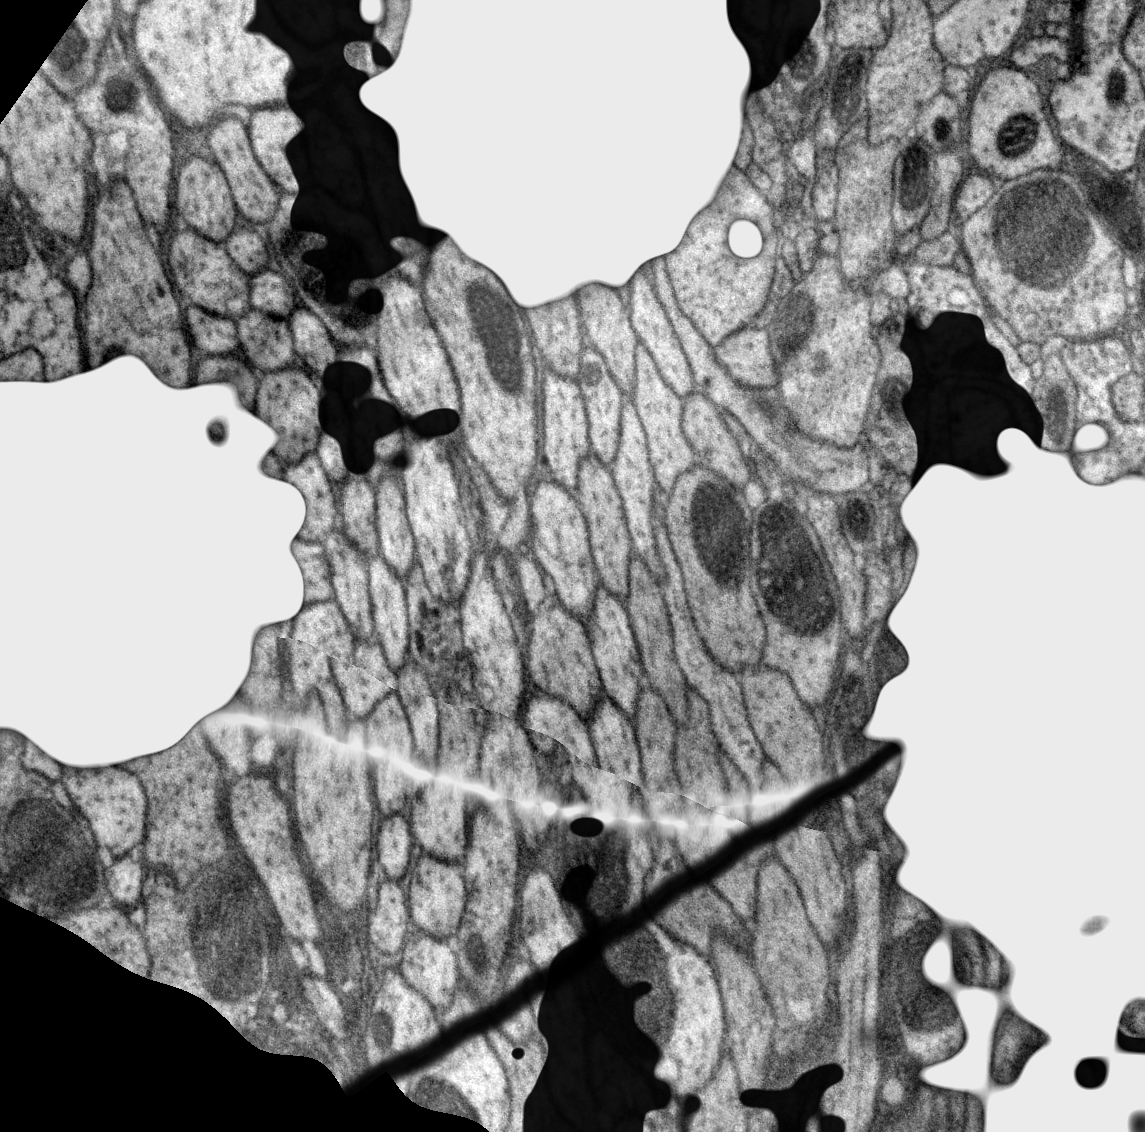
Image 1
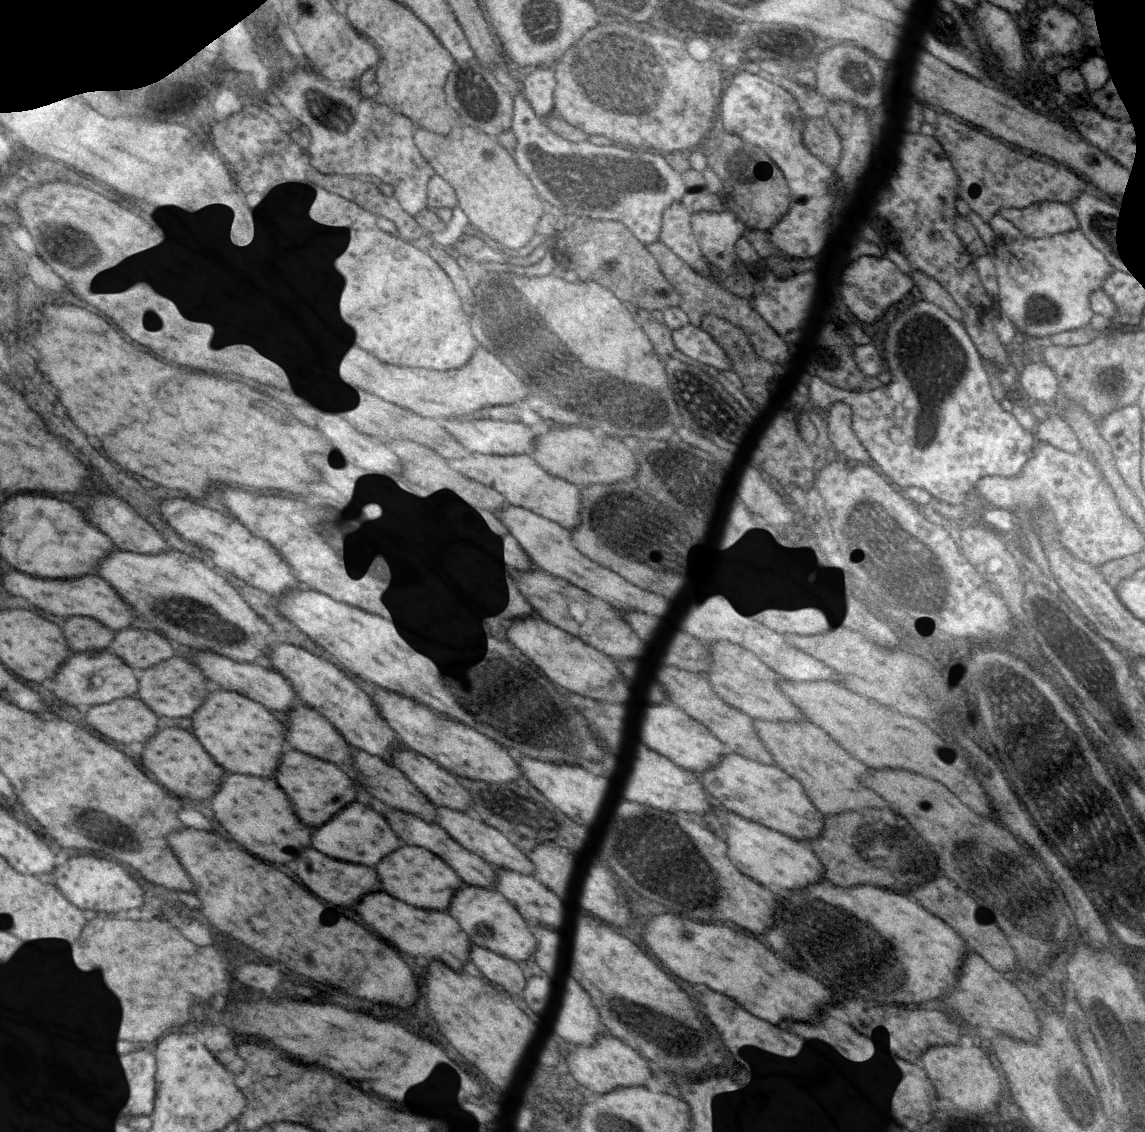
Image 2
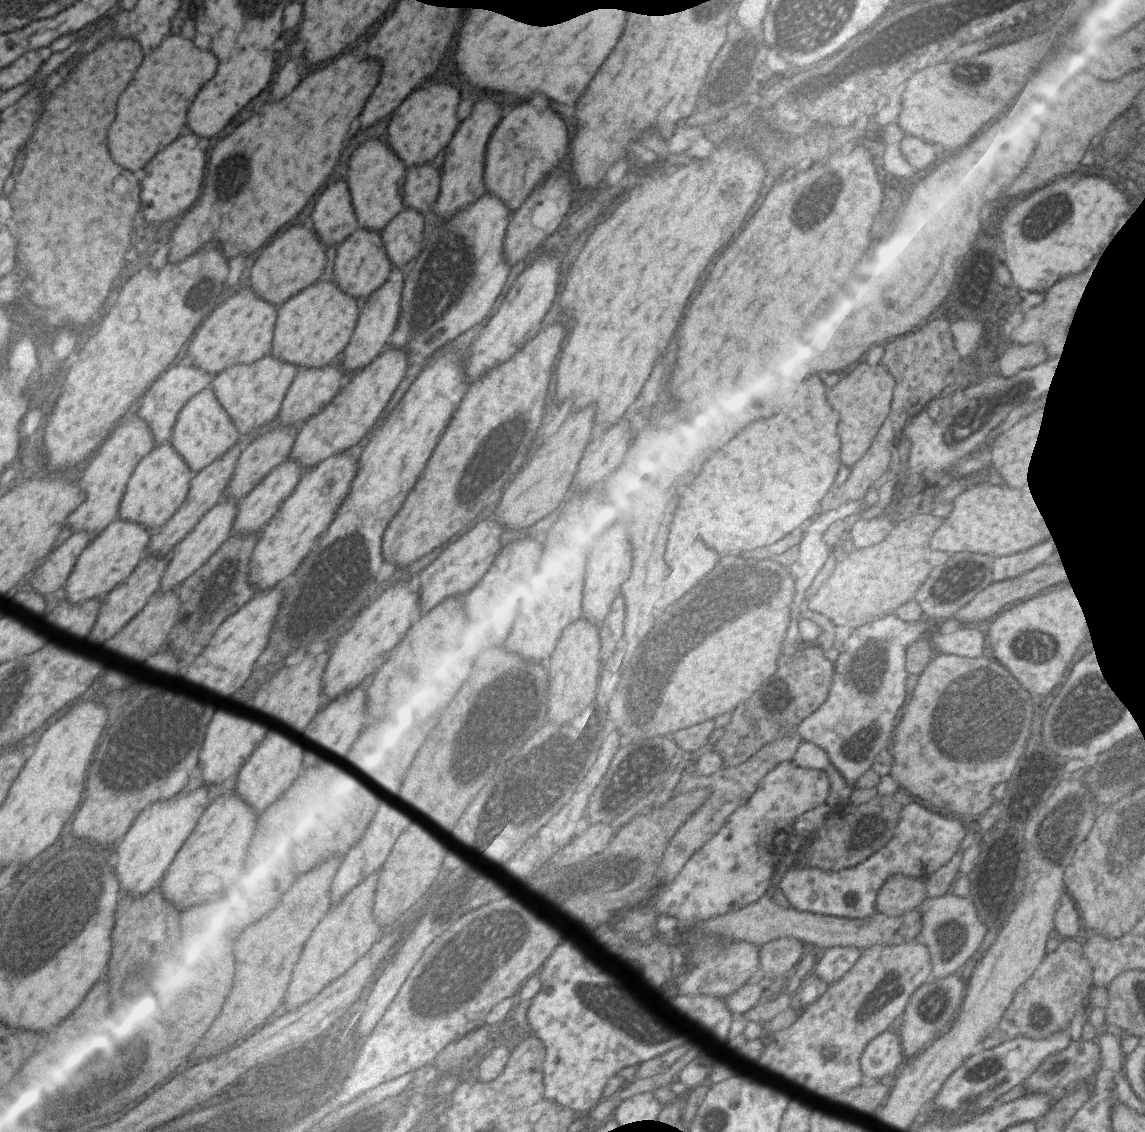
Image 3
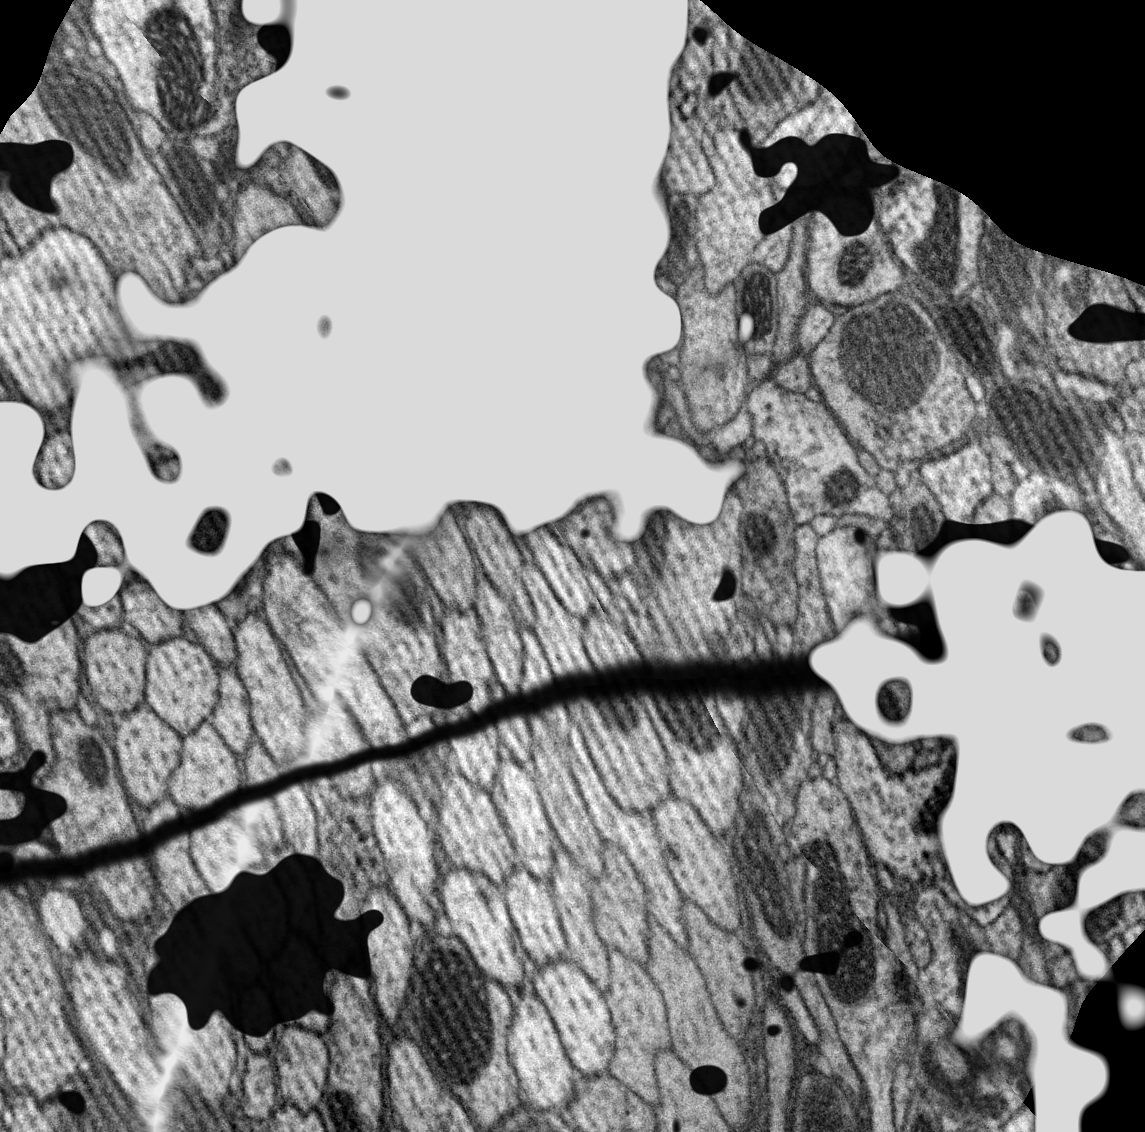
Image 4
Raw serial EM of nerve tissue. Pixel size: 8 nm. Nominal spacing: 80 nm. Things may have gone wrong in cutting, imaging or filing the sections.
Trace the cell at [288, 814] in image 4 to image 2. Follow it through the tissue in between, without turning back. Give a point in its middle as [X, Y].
[467, 830]

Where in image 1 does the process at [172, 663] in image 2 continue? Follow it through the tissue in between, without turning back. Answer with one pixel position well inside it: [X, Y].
[267, 342]

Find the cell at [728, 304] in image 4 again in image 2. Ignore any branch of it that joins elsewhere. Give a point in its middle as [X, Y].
[499, 200]

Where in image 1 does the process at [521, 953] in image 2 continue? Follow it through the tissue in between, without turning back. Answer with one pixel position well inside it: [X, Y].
[389, 735]

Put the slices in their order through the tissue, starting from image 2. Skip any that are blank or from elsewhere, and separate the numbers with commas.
2, 3, 4, 1

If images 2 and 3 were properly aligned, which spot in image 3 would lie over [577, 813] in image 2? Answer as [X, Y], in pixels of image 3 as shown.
[198, 665]

